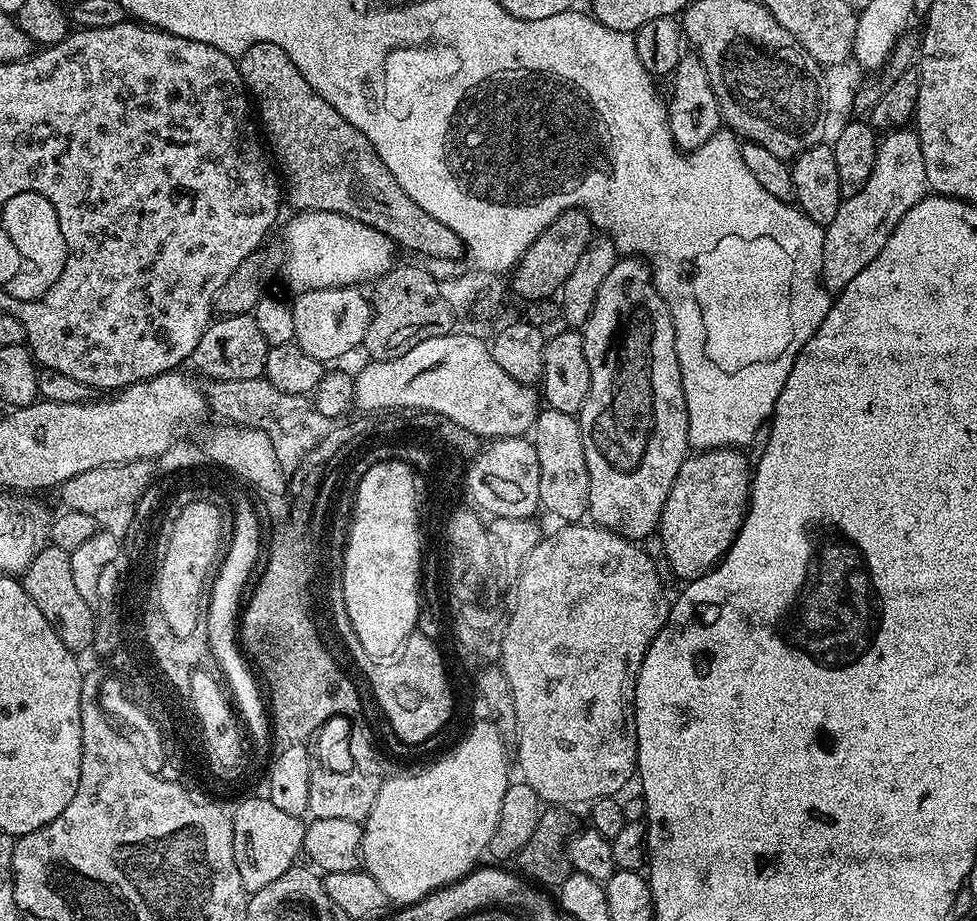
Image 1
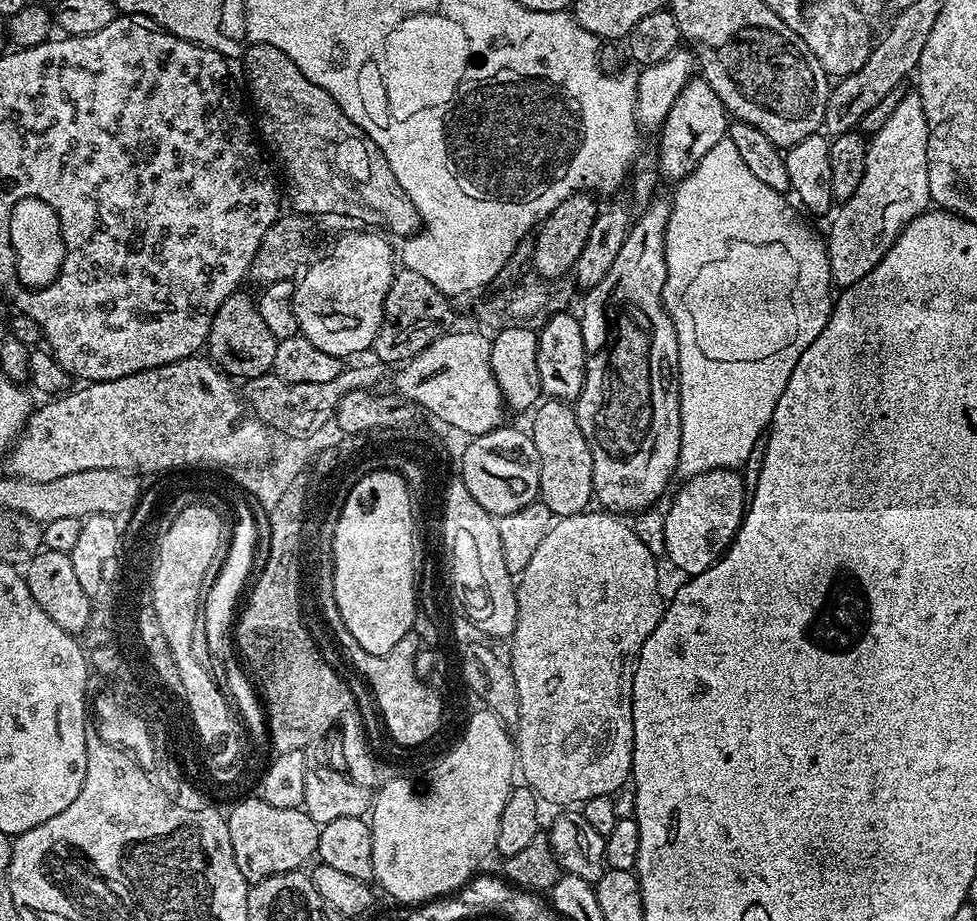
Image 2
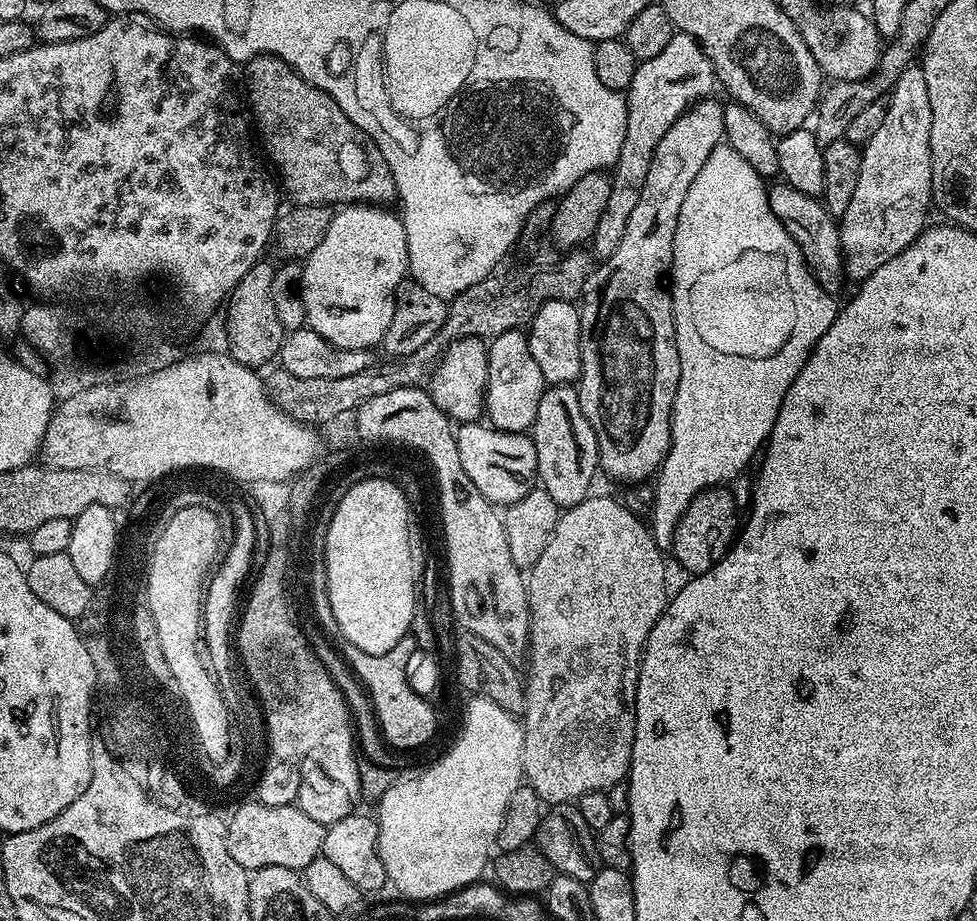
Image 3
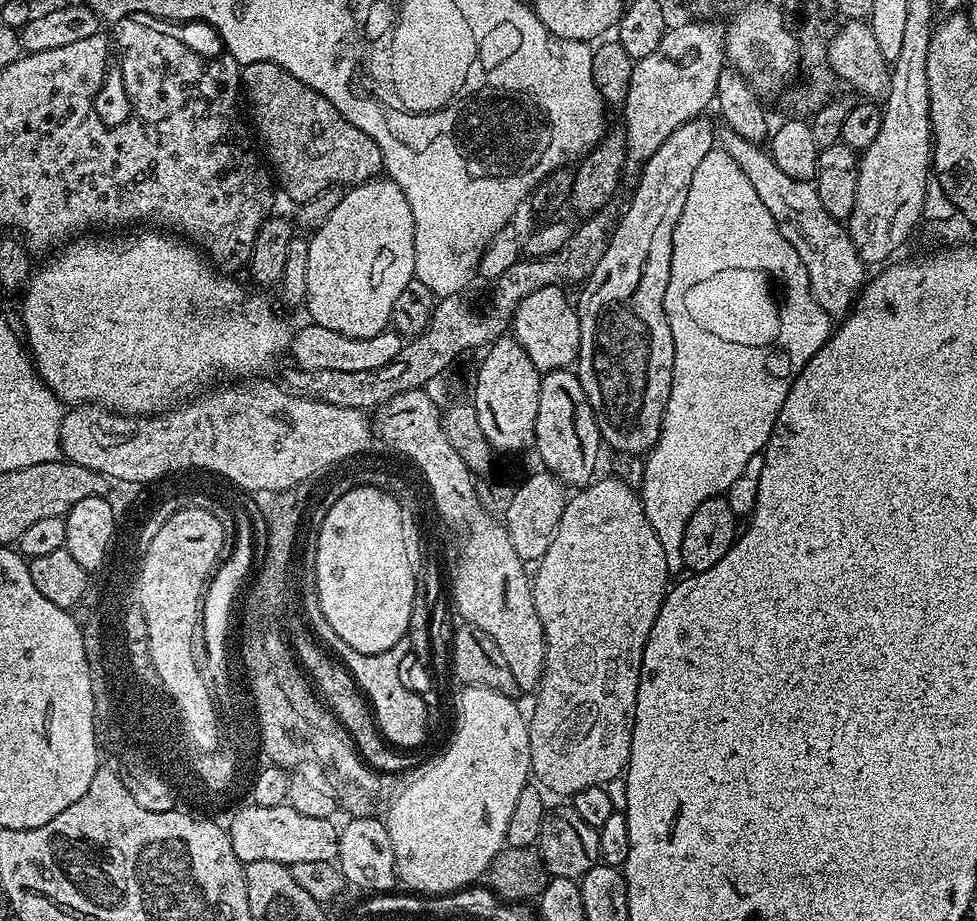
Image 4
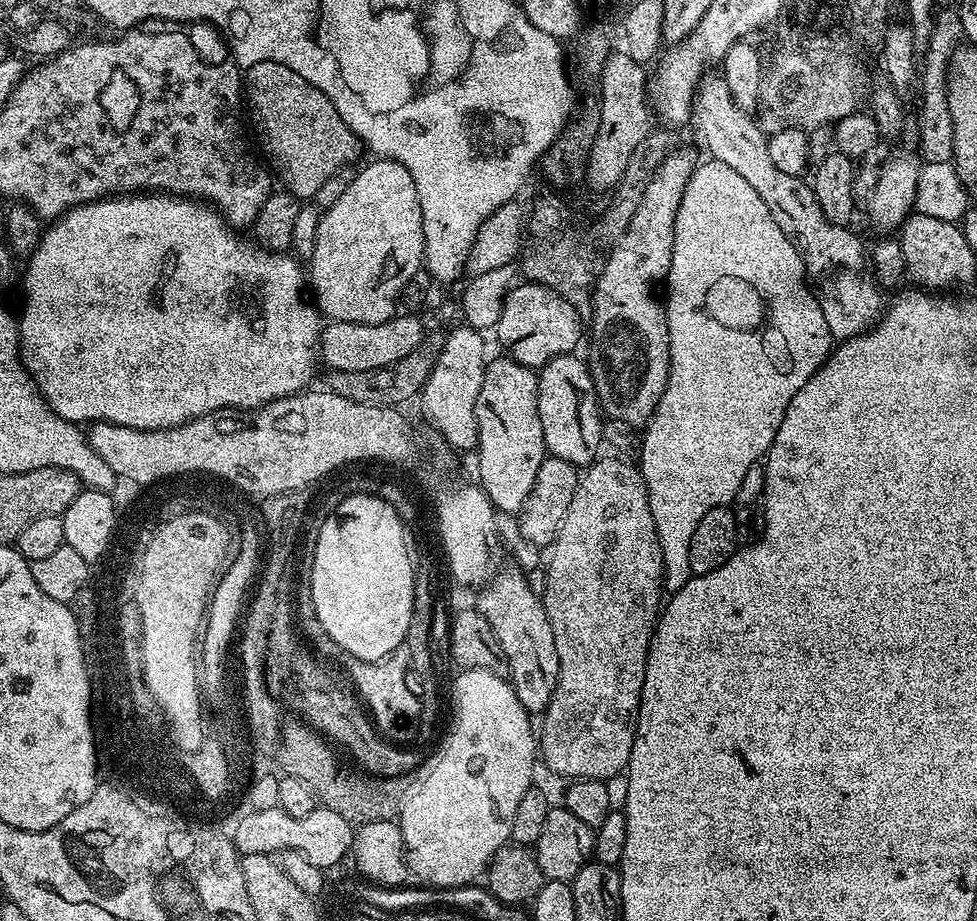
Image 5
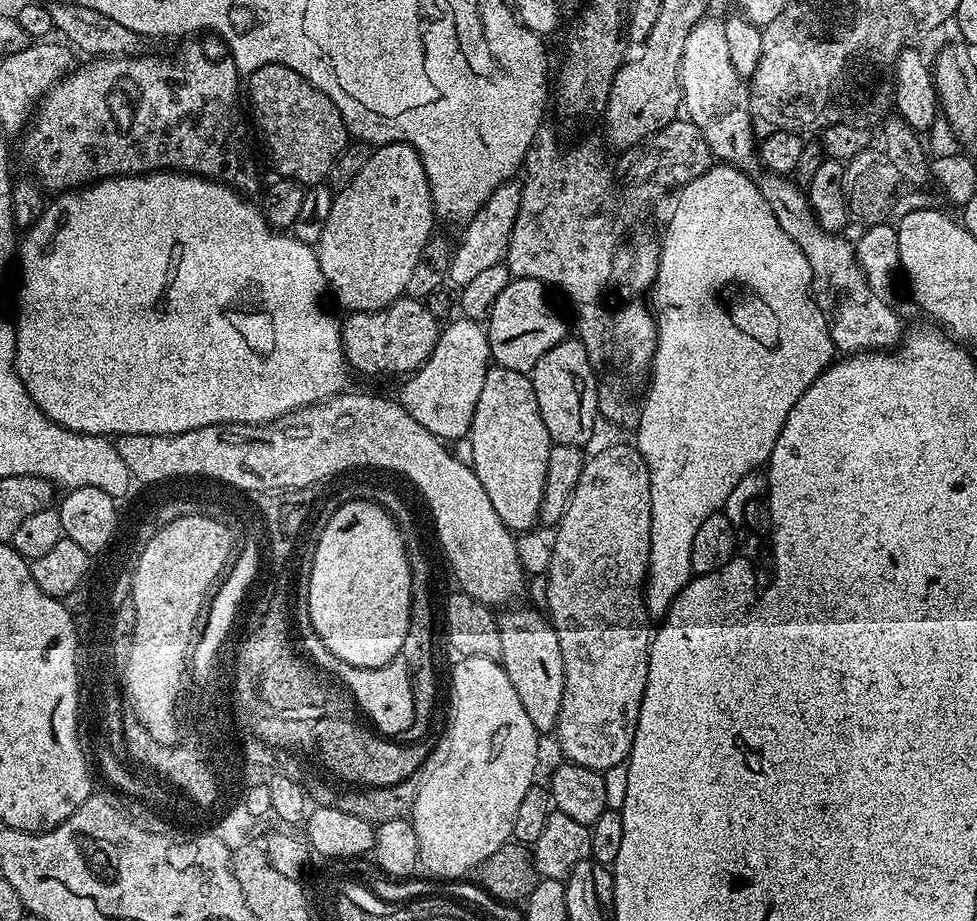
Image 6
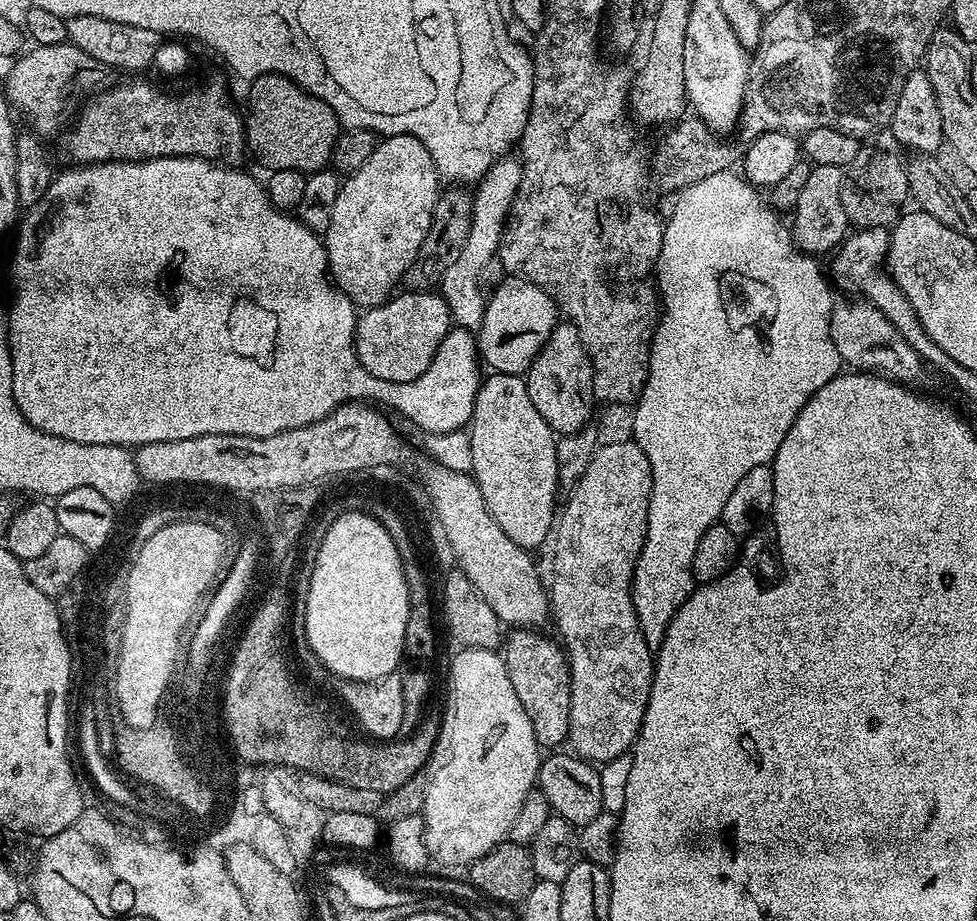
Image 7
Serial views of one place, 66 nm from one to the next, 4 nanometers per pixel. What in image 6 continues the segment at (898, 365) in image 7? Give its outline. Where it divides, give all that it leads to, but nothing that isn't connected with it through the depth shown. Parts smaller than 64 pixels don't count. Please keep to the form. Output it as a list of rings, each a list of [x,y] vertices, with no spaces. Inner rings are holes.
[[[765,171],[763,175],[758,180],[762,198],[770,202],[770,210],[774,210],[778,226],[782,226],[782,230],[786,230],[790,238],[794,238],[794,242],[810,262],[812,295],[816,297],[817,304],[826,305],[833,349],[840,351],[841,348],[841,353],[844,354],[895,349],[902,340],[902,317],[895,307],[891,308],[893,305],[889,301],[874,294],[874,290],[868,285],[868,275],[864,273],[856,257],[855,243],[851,239],[848,241],[847,235],[827,232],[816,221],[801,185],[774,172]]]

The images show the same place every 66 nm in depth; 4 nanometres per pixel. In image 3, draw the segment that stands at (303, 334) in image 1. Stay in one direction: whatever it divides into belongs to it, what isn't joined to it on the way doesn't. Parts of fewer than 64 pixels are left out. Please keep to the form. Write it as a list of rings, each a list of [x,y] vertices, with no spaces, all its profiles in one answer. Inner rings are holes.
[[[349,204],[341,207],[330,222],[326,236],[314,247],[302,264],[300,300],[306,310],[307,327],[312,328],[326,342],[346,350],[372,350],[381,343],[394,318],[396,291],[405,283],[408,271],[408,247],[404,221],[384,206]]]

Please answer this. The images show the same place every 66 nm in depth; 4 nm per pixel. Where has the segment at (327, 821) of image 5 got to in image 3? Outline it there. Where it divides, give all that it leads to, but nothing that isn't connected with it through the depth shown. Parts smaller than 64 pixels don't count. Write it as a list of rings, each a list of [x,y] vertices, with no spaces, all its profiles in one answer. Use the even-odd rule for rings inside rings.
[[[259,802],[251,803],[241,803],[228,823],[230,858],[234,858],[234,862],[238,862],[238,866],[242,866],[245,870],[255,870],[266,866],[286,866],[303,870],[306,866],[310,866],[310,862],[314,862],[316,856],[323,853],[325,825],[314,822],[314,818],[308,817],[307,814],[302,814],[302,810],[295,804],[266,806]]]

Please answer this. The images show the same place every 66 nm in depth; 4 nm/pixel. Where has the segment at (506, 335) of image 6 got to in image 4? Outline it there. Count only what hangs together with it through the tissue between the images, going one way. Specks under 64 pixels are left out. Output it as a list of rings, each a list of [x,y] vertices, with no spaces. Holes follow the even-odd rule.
[[[543,287],[526,294],[516,313],[512,315],[511,335],[530,354],[530,362],[541,374],[557,372],[560,368],[571,369],[577,363],[580,354],[580,314],[575,303],[564,297],[563,287]]]

